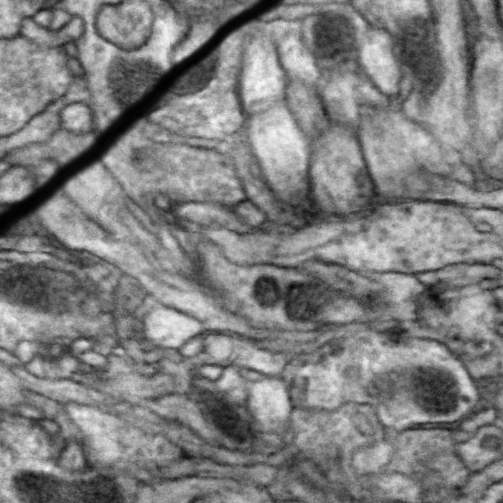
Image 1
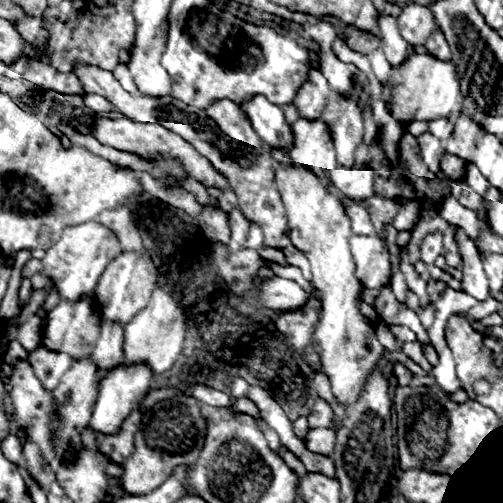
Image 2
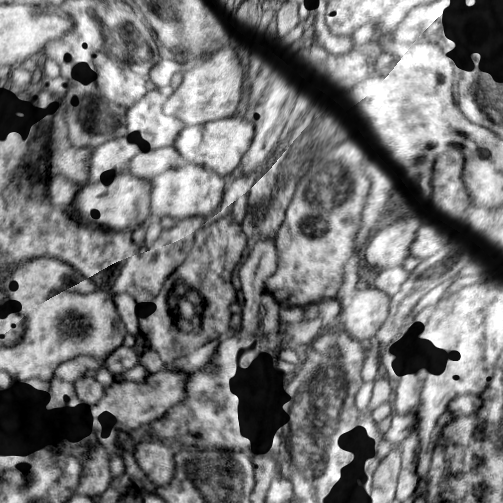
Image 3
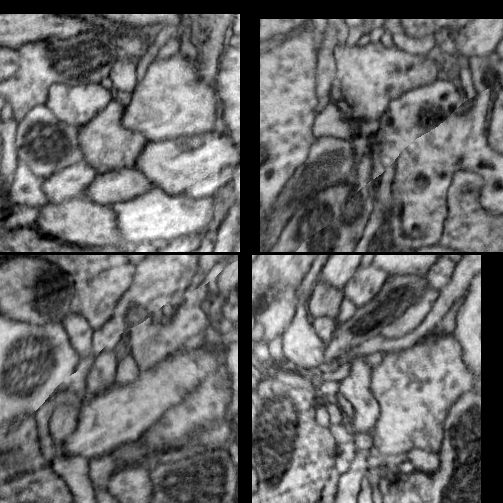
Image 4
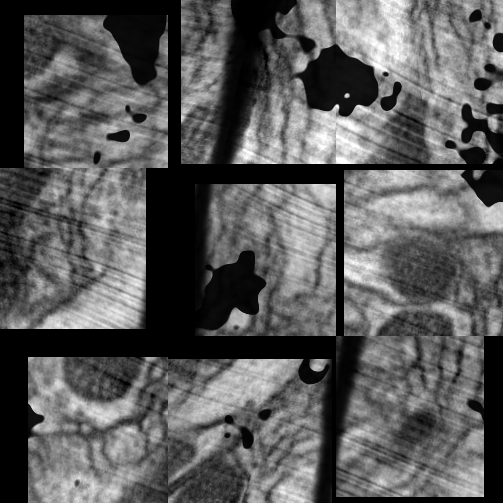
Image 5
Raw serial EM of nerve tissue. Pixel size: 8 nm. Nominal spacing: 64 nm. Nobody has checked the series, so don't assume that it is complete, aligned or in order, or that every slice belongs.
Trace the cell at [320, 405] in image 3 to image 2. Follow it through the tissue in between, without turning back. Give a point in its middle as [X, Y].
[477, 356]

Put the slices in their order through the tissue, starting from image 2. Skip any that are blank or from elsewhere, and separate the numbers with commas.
2, 5, 1, 4, 3

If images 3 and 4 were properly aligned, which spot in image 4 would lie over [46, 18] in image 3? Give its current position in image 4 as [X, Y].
[3, 65]

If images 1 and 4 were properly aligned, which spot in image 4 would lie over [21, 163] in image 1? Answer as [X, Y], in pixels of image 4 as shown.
[106, 483]

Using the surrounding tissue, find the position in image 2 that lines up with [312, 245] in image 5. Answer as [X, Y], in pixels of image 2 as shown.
[489, 136]

